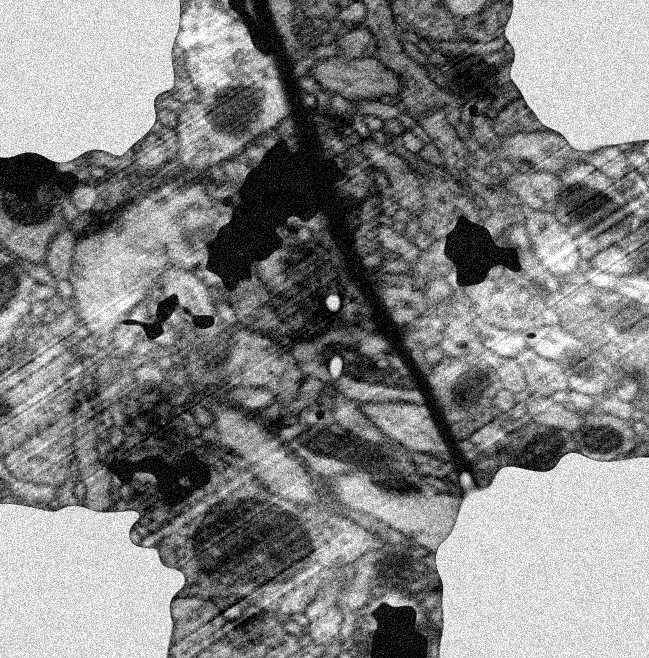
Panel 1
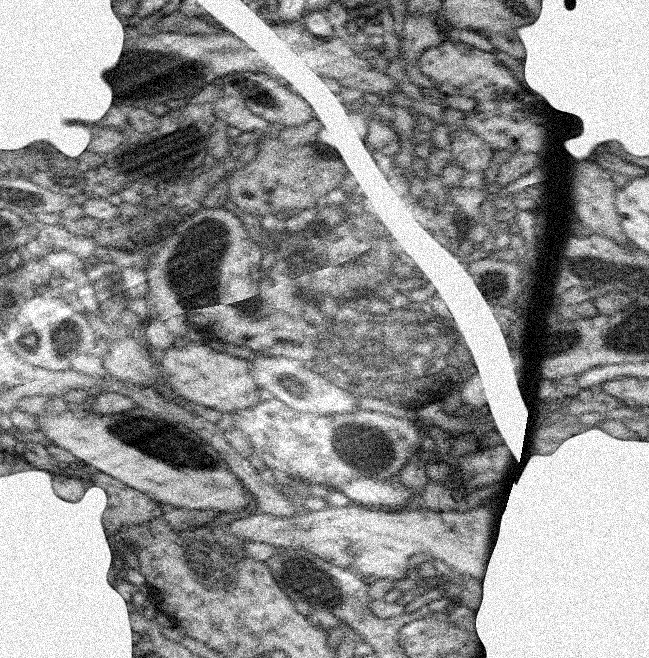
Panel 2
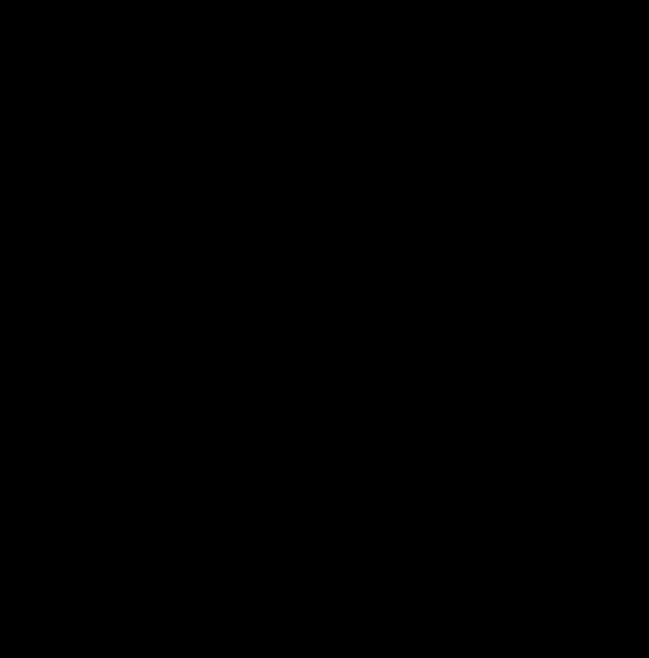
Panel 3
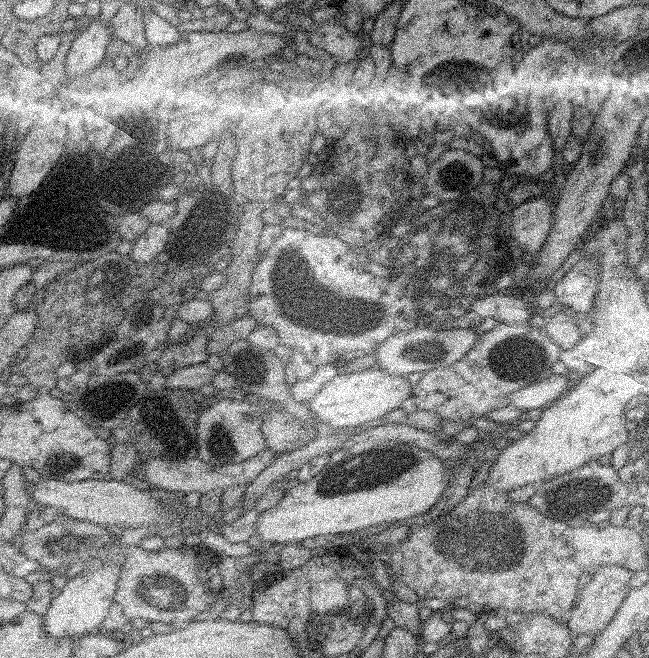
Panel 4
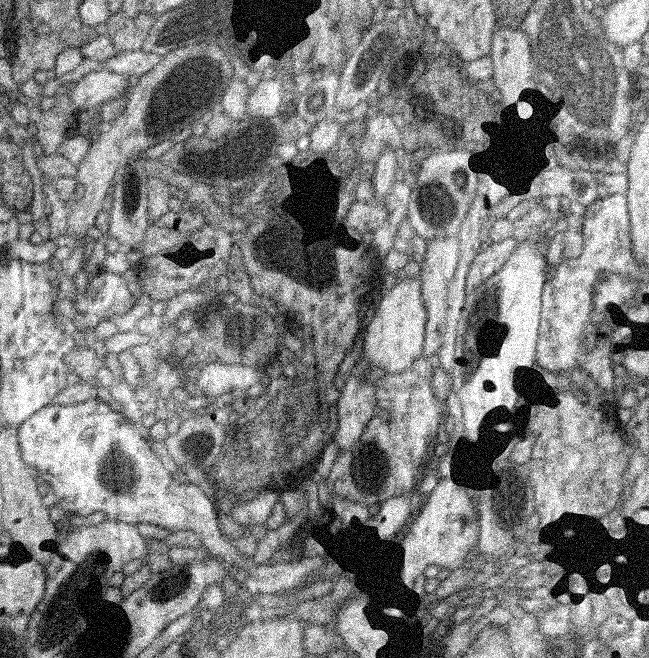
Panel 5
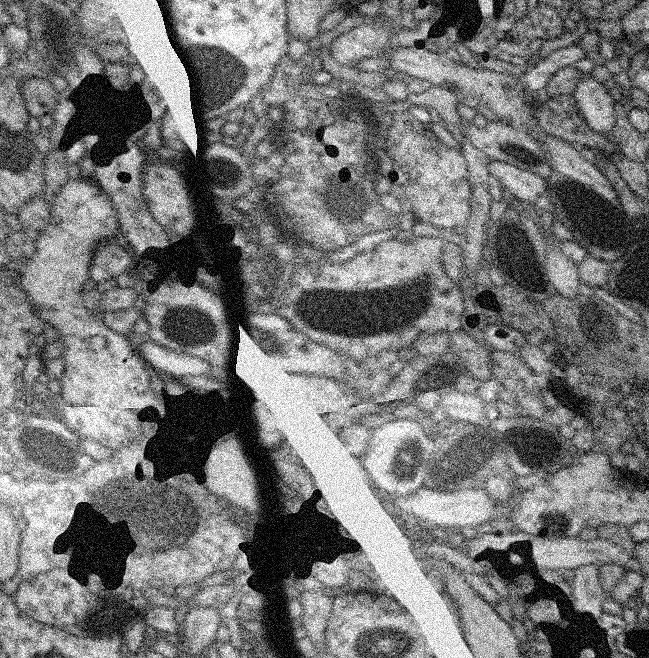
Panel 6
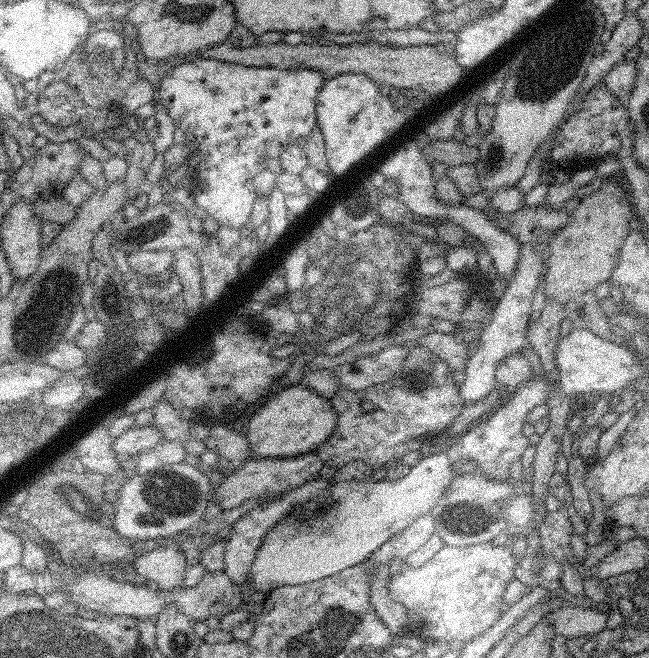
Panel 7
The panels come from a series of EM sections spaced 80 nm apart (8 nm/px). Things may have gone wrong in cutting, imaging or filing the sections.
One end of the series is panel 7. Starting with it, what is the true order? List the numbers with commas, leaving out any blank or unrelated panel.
7, 5, 2, 4, 6, 1

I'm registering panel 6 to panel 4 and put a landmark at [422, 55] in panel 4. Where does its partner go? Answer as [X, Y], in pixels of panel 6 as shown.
[254, 50]

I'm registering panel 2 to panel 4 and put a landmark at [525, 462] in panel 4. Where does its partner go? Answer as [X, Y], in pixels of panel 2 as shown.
[299, 531]

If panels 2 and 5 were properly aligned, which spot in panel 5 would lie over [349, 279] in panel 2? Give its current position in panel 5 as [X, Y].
[253, 350]

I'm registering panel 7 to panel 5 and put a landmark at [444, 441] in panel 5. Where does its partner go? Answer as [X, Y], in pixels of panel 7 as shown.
[407, 462]

